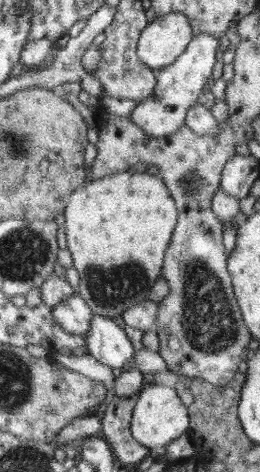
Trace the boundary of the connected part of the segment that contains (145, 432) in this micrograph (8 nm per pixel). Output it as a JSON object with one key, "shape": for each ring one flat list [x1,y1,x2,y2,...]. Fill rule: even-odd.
{"shape":[[142,385,137,396,138,405,134,410,131,431,136,441,153,451,165,449,180,439,189,429,189,407,181,401,179,393,165,385]]}

